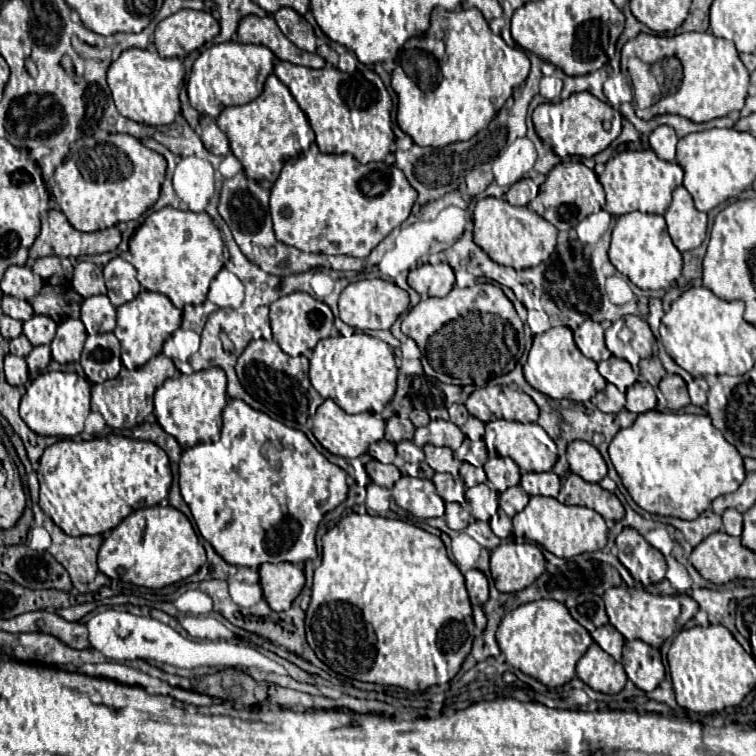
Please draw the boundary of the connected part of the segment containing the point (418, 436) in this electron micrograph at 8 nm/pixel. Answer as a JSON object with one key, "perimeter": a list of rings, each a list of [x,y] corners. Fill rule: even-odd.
{"perimeter":[[[431,420],[427,426],[417,428],[415,430],[415,438],[413,442],[423,448],[425,444],[433,444],[433,446],[447,446],[451,450],[457,450],[463,442],[465,434],[447,420]]]}

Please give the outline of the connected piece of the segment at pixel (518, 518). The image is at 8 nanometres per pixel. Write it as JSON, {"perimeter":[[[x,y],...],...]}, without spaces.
{"perimeter":[[[533,496],[525,510],[516,514],[512,522],[515,542],[538,544],[559,558],[573,558],[583,552],[595,552],[607,544],[607,526],[601,514],[585,506],[567,506],[547,496]]]}

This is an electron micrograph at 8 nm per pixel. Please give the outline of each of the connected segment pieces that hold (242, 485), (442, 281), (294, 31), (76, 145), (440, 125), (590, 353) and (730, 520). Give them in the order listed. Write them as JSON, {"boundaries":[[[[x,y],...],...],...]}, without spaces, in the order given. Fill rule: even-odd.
{"boundaries":[[[[229,400],[225,410],[223,410],[223,432],[221,432],[221,440],[219,442],[211,442],[211,444],[201,444],[201,446],[193,446],[183,450],[181,462],[179,462],[179,488],[181,488],[181,496],[187,502],[193,520],[201,532],[201,536],[215,548],[215,552],[229,564],[235,566],[249,566],[249,568],[259,568],[265,562],[305,562],[311,558],[317,558],[317,548],[315,548],[315,534],[317,534],[317,526],[323,520],[323,516],[337,508],[345,498],[347,498],[347,474],[343,468],[331,464],[311,442],[309,438],[301,432],[301,430],[293,430],[287,428],[285,424],[269,418],[267,414],[253,410],[249,404],[245,404],[243,400]]],[[[423,264],[409,272],[409,286],[421,296],[447,296],[455,286],[455,274],[449,264]]],[[[281,8],[279,12],[273,14],[277,26],[281,28],[281,32],[301,50],[307,52],[315,52],[315,32],[313,26],[301,16],[297,14],[293,8]]],[[[129,134],[85,136],[71,144],[63,164],[55,170],[51,194],[73,228],[97,232],[143,216],[159,198],[165,168],[163,156]]],[[[435,8],[431,14],[431,28],[417,38],[405,42],[397,70],[393,70],[391,86],[397,92],[397,124],[419,146],[443,148],[447,144],[469,140],[479,130],[487,128],[493,116],[501,110],[505,100],[519,90],[529,74],[529,58],[519,48],[509,48],[501,36],[493,34],[483,14],[477,8],[443,10]]],[[[585,320],[575,332],[575,344],[583,352],[583,356],[587,356],[587,358],[591,358],[595,362],[607,360],[611,356],[611,352],[605,346],[603,328],[601,328],[599,322]]],[[[727,510],[723,514],[723,528],[731,536],[741,536],[741,532],[743,532],[743,516],[737,510]]]]}

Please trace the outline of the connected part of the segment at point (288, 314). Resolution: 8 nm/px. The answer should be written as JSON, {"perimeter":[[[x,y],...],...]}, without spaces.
{"perimeter":[[[293,292],[293,294],[277,298],[271,304],[269,320],[271,320],[275,342],[289,356],[309,356],[313,352],[315,344],[319,340],[327,338],[331,334],[331,328],[333,328],[331,308],[307,292]]]}

